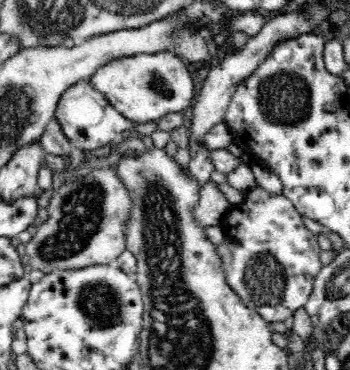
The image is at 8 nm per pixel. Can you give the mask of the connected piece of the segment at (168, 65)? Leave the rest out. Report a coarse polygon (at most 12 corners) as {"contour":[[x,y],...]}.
{"contour":[[171,52],[102,66],[92,83],[126,119],[195,105],[193,66]]}

